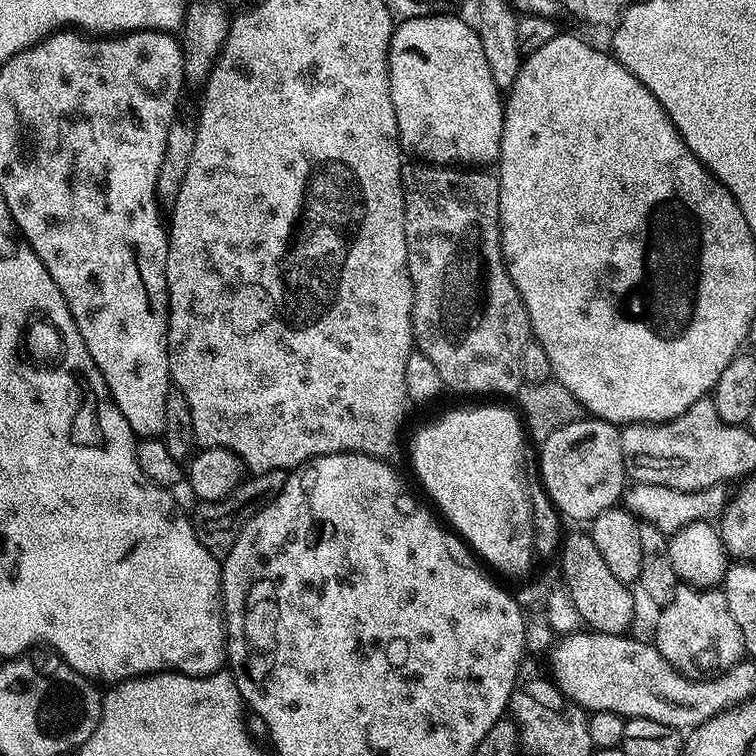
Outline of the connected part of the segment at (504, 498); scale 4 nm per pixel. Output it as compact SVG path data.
M464 408L461 412L446 413L441 420L426 425L413 438L412 468L421 486L444 511L443 519L448 519L468 539L469 546L498 571L520 576L532 564L536 529L524 472L526 432L521 417L513 409L512 412L508 408Z

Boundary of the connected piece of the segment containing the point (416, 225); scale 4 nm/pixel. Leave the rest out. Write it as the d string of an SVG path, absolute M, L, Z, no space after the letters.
M431 162L405 163L400 169L400 181L404 187L404 225L406 226L406 250L408 251L408 273L412 279L412 338L415 347L442 374L445 389L453 388L456 392L473 392L476 396L488 396L493 392L496 396L508 396L519 392L524 383L522 374L522 346L530 342L530 318L518 290L508 273L504 263L504 251L500 245L500 182L488 170L473 170L468 166L445 166Z

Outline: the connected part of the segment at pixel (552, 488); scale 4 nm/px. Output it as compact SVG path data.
M581 418L554 430L550 438L546 438L539 445L540 469L538 475L544 482L544 489L548 492L561 517L572 520L591 522L602 510L617 507L621 503L626 487L624 463L622 462L622 442L620 428L609 420L595 418Z

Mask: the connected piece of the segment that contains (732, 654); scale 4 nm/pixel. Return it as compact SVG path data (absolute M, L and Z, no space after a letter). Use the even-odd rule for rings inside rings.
M680 586L672 601L663 605L659 612L654 637L656 649L688 680L712 680L715 676L723 676L745 659L742 630L738 630L738 622L734 622L734 614L730 614L726 606L723 591Z

